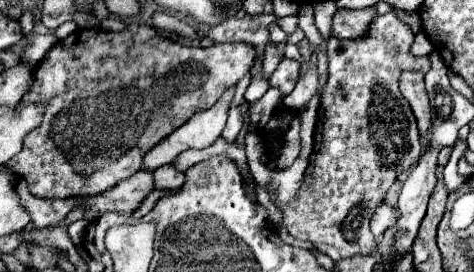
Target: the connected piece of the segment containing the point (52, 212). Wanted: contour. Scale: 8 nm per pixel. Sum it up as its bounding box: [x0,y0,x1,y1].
[18,181,80,229]

